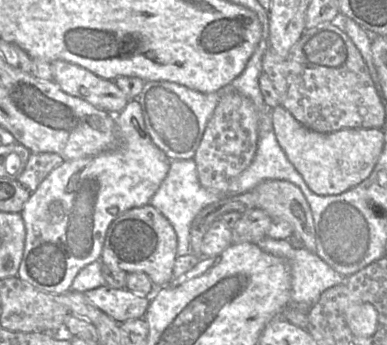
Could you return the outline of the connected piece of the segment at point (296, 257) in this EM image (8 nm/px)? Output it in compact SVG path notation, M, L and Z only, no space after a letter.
M268 236L257 244L263 251L285 259L291 269L291 303L298 308L309 309L327 289L339 285L346 277L342 276L323 261L315 252L305 248L294 248L289 240L278 240Z

